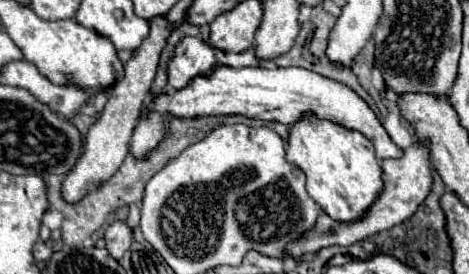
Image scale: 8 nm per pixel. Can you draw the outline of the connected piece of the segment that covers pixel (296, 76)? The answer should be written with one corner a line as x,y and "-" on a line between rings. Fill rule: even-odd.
218,66
210,76
194,78
186,88
176,90
174,94
162,94
148,102
144,110
158,110
168,116
178,118
196,118
196,116
220,116
220,114
242,114
248,118
260,120
276,120
282,124
296,124
302,118
316,116
322,120
330,120
348,130
356,130
364,134
376,148
376,156
380,160
400,158
402,150
390,140
386,130
382,128
376,114
370,106
348,86
314,74
306,68
228,68

